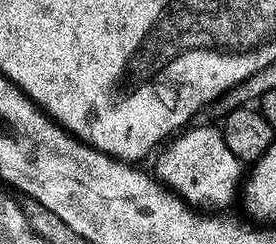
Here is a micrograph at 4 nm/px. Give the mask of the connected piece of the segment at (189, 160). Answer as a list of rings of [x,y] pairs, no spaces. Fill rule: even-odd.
[[[195,126],[185,129],[174,139],[171,139],[162,149],[162,154],[156,162],[157,179],[165,184],[171,191],[177,193],[183,200],[195,206],[206,206],[206,203],[220,202],[222,204],[230,201],[234,196],[237,197],[243,176],[242,162],[236,158],[232,150],[228,149],[226,139],[222,136],[219,127]]]

